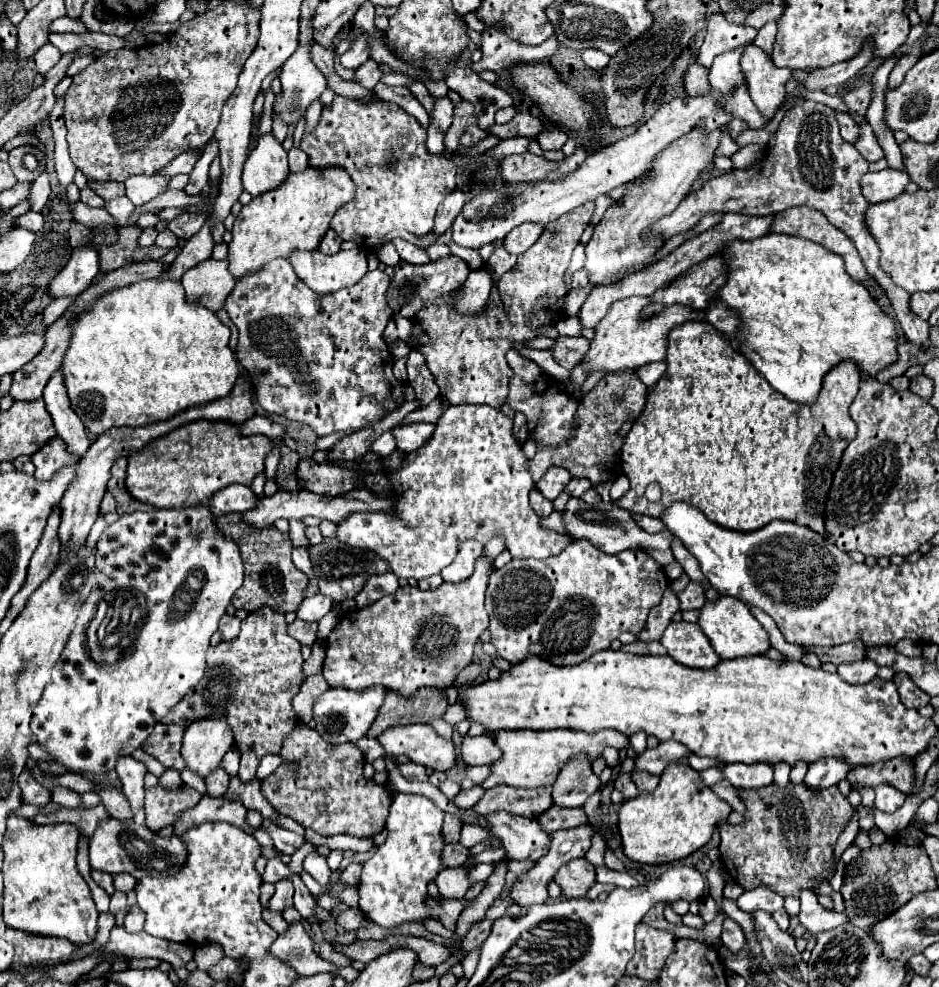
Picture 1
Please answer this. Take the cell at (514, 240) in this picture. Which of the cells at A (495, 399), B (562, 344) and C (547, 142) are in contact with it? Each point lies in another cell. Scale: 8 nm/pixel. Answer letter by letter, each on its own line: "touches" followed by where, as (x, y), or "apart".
A: touches (532, 244)
B: apart
C: apart

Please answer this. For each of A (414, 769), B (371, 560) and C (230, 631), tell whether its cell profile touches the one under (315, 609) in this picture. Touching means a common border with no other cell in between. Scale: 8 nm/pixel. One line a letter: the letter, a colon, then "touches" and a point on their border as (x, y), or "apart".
A: apart
B: touches (327, 596)
C: apart

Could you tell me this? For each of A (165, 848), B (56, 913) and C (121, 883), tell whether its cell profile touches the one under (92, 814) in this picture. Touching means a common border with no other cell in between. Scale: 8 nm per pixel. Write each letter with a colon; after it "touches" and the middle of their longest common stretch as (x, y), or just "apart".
A: touches (96, 826)
B: touches (56, 823)
C: apart

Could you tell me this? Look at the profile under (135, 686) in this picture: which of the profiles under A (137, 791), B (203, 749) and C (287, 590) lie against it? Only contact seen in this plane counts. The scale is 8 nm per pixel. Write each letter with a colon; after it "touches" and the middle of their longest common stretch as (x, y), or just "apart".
A: touches (119, 757)
B: apart
C: touches (240, 555)

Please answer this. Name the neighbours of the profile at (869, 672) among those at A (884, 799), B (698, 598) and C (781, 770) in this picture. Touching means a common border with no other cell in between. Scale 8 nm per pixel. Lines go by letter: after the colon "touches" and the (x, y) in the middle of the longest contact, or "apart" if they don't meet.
A: apart
B: apart
C: apart

